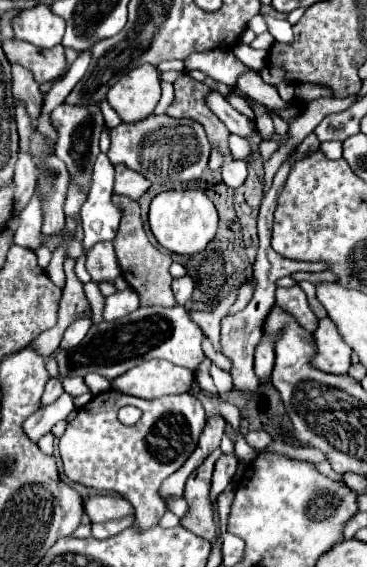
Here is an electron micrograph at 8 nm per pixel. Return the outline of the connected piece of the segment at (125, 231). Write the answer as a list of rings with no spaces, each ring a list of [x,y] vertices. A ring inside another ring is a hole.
[[[113,192],[111,202],[121,210],[121,224],[119,224],[119,230],[117,230],[117,235],[112,242],[125,280],[129,282],[129,286],[135,288],[141,306],[165,306],[165,308],[173,308],[175,306],[175,298],[173,298],[173,292],[171,292],[171,280],[173,280],[173,276],[169,274],[169,266],[173,262],[171,256],[163,254],[161,250],[157,250],[149,242],[149,238],[145,234],[145,228],[143,228],[139,204],[135,200]]]

